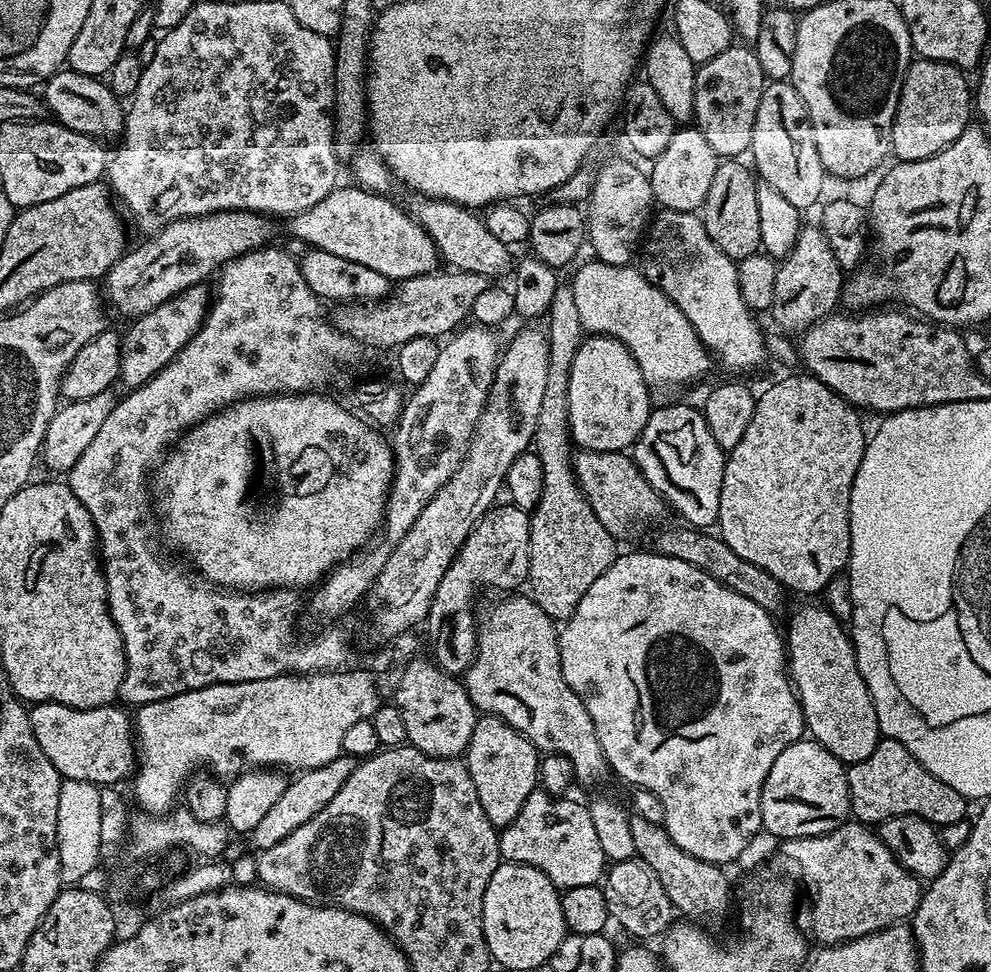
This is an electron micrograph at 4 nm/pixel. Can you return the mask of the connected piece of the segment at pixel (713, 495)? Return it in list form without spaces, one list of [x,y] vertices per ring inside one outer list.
[[[668,404],[665,408],[657,407],[648,415],[646,426],[634,445],[634,459],[646,482],[662,497],[665,505],[681,516],[685,525],[701,530],[708,530],[716,524],[718,502],[722,498],[722,474],[726,453],[714,442],[710,426],[706,426],[703,411],[699,407],[691,408],[688,404]]]

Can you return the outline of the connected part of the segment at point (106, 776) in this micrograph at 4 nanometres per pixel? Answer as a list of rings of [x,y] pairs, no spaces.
[[[115,703],[103,704],[97,708],[71,708],[61,704],[33,704],[28,717],[34,730],[34,738],[38,738],[38,746],[42,746],[42,754],[54,762],[54,770],[65,780],[90,782],[97,786],[116,786],[133,775],[138,760],[134,755],[134,720],[123,712],[123,707],[116,708]]]

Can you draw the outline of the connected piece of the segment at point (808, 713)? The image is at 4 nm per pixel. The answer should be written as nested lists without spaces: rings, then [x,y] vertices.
[[[804,604],[788,620],[786,628],[786,647],[788,649],[788,674],[792,677],[792,687],[800,699],[800,709],[804,715],[804,727],[811,739],[821,744],[830,754],[851,766],[870,758],[879,746],[882,733],[878,726],[878,714],[874,702],[856,661],[856,647],[852,644],[851,635],[845,625],[827,608],[816,604]]]

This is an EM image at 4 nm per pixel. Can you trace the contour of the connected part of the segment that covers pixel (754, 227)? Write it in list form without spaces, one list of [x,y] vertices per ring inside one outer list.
[[[728,158],[717,163],[710,191],[706,193],[702,219],[706,234],[731,260],[742,261],[747,256],[755,256],[761,251],[760,231],[758,230],[758,180],[747,163],[736,158]]]

